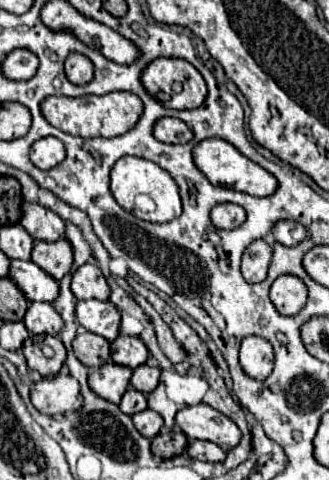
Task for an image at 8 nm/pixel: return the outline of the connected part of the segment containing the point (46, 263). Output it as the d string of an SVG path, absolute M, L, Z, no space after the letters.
M61 238L57 242L35 242L33 246L33 258L37 266L41 266L47 274L61 280L73 266L73 246L67 238Z

